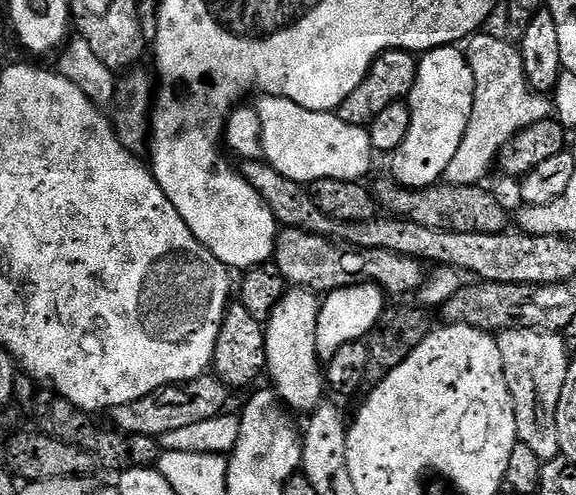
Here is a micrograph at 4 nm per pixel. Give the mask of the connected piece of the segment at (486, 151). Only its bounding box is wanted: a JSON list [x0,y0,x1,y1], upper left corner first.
[443,33,554,185]

